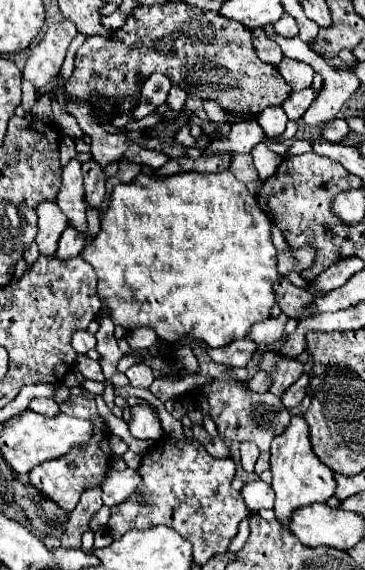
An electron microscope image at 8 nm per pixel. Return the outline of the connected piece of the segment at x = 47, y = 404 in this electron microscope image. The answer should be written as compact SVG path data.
M47 397L31 399L29 409L35 411L35 413L41 413L41 415L45 415L45 417L55 417L55 415L59 413L59 405L57 405L53 399L47 399Z

